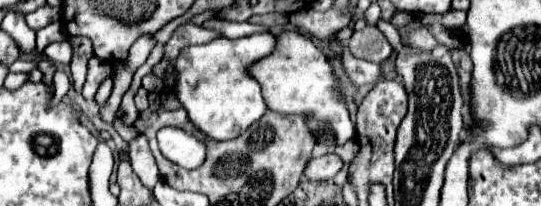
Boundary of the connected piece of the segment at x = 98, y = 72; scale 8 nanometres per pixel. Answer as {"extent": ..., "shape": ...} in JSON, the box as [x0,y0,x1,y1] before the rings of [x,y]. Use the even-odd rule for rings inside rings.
{"extent":[81,58,111,100],"shape":[[[91,58],[91,60],[89,60],[87,82],[85,82],[83,90],[81,90],[83,96],[85,96],[85,100],[93,100],[97,88],[99,88],[101,82],[103,82],[105,78],[109,78],[109,76],[111,76],[111,66],[109,66],[107,62],[103,62],[101,58]]]}

